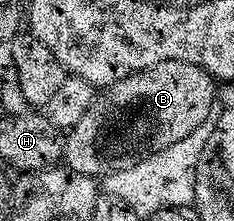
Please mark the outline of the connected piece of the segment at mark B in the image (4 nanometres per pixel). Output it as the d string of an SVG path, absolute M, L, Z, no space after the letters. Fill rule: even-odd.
M178 60L155 62L155 66L147 66L127 78L119 78L119 82L100 89L87 114L83 114L83 118L79 118L79 122L75 122L75 126L68 129L64 139L64 167L70 172L97 178L102 174L127 170L127 166L135 166L135 162L159 150L167 150L167 146L179 142L179 138L187 138L187 134L191 134L195 126L214 115L213 99L217 96L217 88L218 81L214 80L205 67Z

